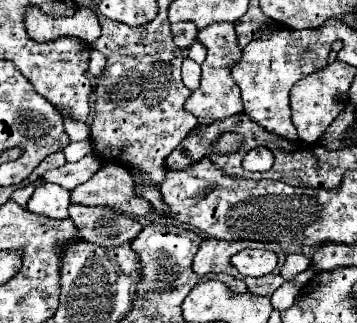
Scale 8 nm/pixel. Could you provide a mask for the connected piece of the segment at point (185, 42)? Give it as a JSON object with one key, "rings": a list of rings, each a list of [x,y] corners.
{"rings":[[[180,22],[180,24],[172,24],[172,36],[178,48],[188,48],[194,40],[196,40],[198,28],[192,22]]]}

